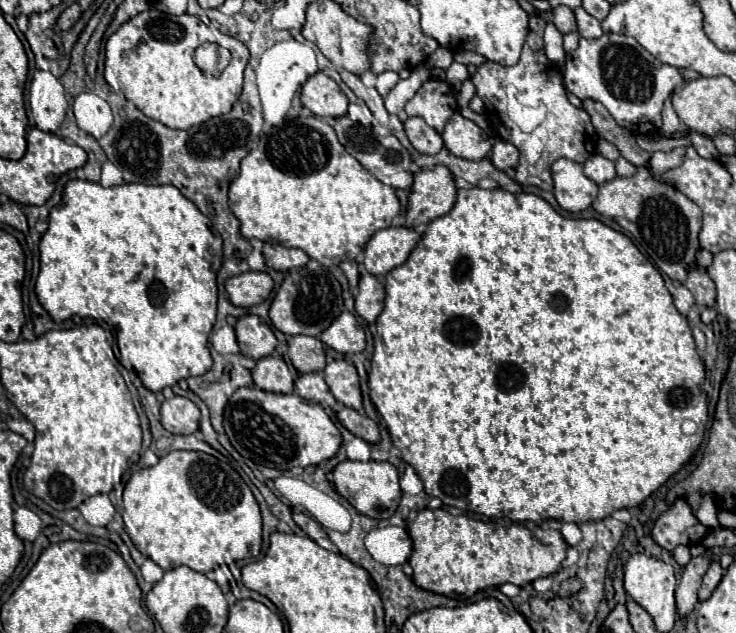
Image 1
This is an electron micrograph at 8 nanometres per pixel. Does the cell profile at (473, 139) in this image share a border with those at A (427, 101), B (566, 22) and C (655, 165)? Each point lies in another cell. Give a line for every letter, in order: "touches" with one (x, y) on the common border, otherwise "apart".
A: touches (447, 121)
B: apart
C: apart

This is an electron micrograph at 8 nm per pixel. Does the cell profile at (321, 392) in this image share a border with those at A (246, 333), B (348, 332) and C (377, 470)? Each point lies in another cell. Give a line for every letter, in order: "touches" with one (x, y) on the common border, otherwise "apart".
A: apart
B: apart
C: apart

